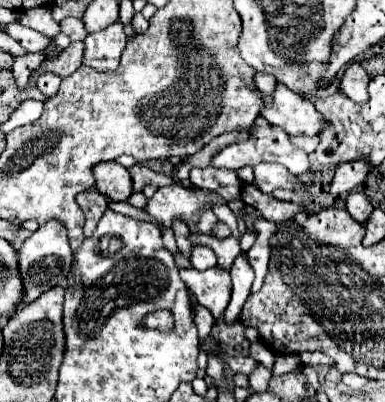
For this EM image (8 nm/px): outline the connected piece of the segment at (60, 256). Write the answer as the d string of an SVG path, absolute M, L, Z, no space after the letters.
M51 219L45 225L41 225L21 247L19 251L19 269L23 277L23 287L25 287L25 303L35 301L41 293L45 293L51 287L67 283L67 273L71 271L71 259L73 251L69 247L67 239L67 229L61 221Z

